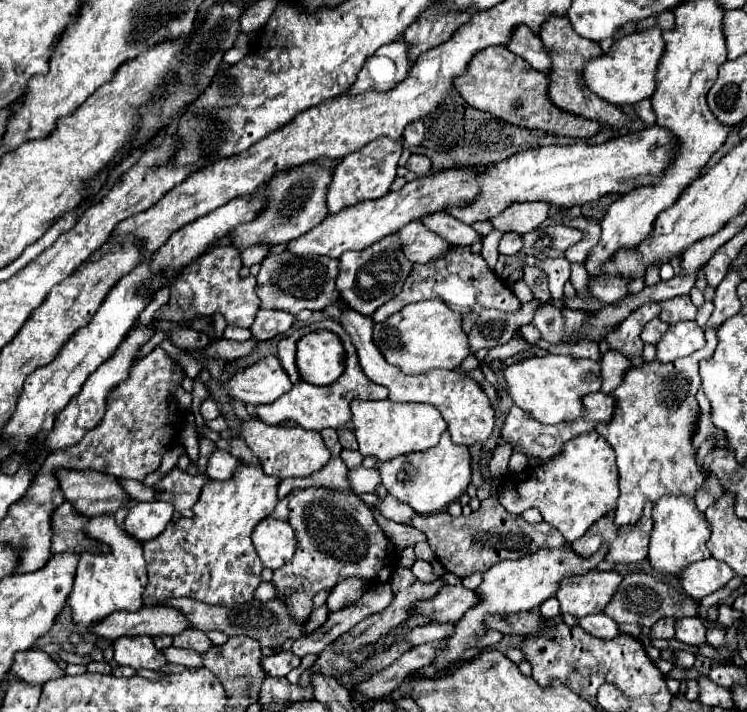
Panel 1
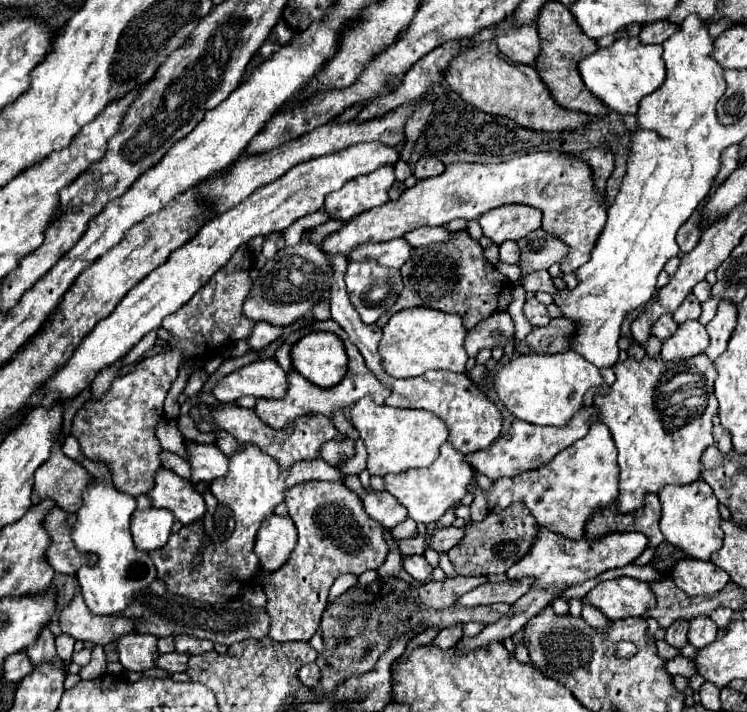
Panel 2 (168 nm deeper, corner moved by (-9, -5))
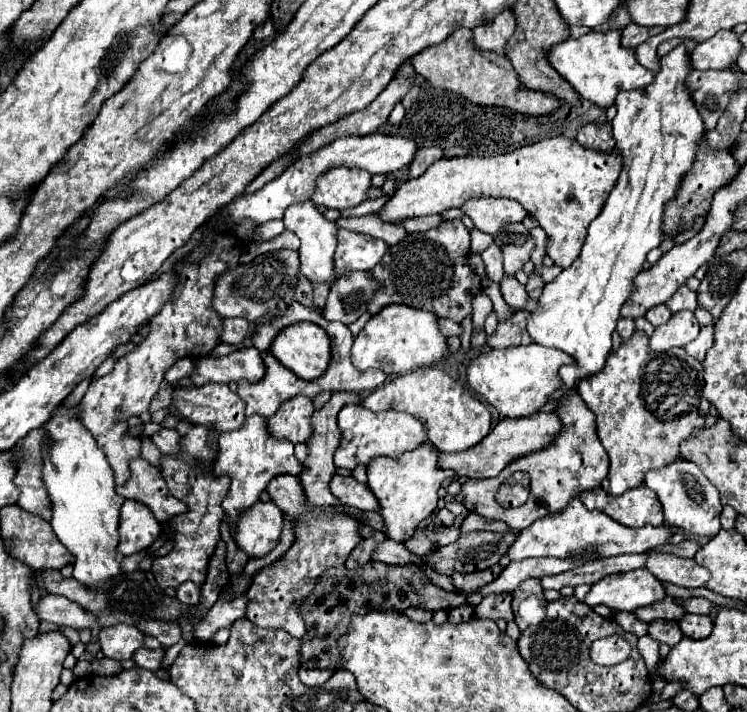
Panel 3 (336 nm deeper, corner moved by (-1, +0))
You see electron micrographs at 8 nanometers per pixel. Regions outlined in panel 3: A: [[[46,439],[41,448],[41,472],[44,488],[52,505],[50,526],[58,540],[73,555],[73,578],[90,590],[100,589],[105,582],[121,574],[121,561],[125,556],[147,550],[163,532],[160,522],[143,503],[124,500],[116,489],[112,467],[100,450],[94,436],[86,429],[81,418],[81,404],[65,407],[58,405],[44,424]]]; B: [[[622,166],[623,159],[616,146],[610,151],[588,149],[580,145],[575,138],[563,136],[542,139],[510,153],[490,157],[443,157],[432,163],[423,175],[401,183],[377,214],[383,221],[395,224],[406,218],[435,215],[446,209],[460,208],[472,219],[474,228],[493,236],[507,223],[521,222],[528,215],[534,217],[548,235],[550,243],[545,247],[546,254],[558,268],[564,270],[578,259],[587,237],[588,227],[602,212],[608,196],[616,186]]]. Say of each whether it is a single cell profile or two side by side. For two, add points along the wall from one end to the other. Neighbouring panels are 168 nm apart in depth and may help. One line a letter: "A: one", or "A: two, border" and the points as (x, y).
A: two, border (125, 500), (119, 508), (118, 541), (116, 547), (120, 553), (125, 555)
B: two, border (458, 207), (469, 198), (480, 196), (504, 197), (515, 200), (528, 214)

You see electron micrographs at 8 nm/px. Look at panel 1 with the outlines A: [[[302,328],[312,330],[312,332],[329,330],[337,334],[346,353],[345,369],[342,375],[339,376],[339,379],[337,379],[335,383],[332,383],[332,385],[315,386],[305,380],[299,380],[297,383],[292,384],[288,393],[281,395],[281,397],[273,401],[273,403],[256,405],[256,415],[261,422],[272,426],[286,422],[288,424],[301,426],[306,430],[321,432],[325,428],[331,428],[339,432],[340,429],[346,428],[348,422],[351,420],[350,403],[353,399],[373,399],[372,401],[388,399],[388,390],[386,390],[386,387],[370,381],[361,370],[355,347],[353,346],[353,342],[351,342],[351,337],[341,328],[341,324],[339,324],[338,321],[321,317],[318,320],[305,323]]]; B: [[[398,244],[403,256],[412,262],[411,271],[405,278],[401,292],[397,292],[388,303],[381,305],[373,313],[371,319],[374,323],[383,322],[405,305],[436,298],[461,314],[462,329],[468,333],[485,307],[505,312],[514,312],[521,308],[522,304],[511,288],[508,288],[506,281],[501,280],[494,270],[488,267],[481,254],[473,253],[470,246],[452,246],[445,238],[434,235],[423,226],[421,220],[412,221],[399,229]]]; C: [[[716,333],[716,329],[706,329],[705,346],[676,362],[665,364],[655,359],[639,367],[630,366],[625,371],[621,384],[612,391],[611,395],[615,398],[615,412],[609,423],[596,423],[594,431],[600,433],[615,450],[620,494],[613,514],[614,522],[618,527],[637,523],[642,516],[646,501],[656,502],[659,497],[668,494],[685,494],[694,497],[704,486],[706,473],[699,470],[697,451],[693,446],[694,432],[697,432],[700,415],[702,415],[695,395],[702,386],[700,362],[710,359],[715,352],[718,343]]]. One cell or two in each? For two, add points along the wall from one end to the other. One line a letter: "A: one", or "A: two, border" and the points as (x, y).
A: one
B: two, border (451, 245), (443, 254), (428, 262), (412, 263)
C: one

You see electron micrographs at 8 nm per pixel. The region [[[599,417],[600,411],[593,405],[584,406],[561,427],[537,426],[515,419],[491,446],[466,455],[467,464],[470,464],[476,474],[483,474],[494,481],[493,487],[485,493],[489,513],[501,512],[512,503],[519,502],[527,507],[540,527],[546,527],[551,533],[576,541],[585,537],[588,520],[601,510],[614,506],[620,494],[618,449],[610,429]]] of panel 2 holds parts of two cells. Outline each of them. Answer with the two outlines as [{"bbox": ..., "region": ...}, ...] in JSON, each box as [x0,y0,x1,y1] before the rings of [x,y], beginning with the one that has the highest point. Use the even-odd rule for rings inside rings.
[{"bbox":[466,406,600,480],"region":[[[584,406],[573,416],[566,425],[556,426],[537,426],[523,420],[515,419],[511,426],[502,432],[491,446],[473,454],[466,455],[466,462],[470,464],[471,469],[476,474],[483,474],[490,480],[499,480],[499,478],[518,476],[533,468],[539,468],[545,464],[550,464],[558,452],[561,452],[574,442],[584,438],[588,434],[590,425],[593,421],[599,419],[600,411],[593,406]]]},{"bbox":[485,419,620,540],"region":[[[596,419],[584,438],[558,452],[550,464],[533,468],[514,478],[495,480],[493,487],[485,493],[487,509],[489,513],[498,513],[519,502],[527,507],[540,527],[546,527],[551,533],[561,534],[570,540],[580,540],[585,537],[588,520],[616,504],[620,494],[617,457],[618,449],[610,429],[601,419]]]}]

